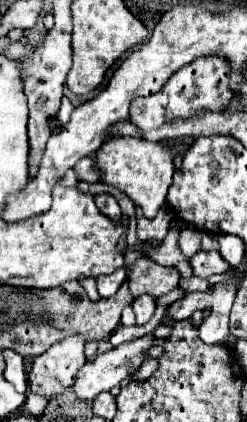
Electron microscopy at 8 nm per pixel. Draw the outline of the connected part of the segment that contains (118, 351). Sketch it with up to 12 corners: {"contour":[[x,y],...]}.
{"contour":[[147,334],[99,354],[75,376],[75,396],[97,394],[131,380],[145,360]]}

